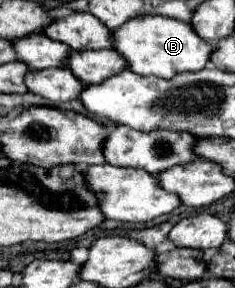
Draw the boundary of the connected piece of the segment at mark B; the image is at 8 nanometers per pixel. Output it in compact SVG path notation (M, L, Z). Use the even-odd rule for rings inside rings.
M136 16L122 24L122 28L112 30L112 44L118 56L126 62L126 68L138 76L158 76L172 78L178 72L202 70L208 62L212 46L198 38L188 22L162 18L162 16Z

